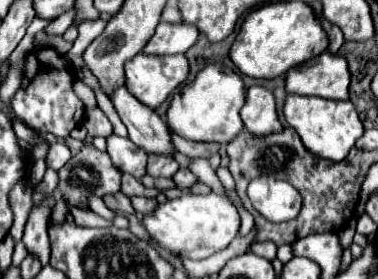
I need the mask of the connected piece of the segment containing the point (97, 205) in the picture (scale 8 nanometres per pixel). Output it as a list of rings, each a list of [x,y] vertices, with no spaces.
[[[90,195],[89,197],[89,206],[92,211],[101,215],[103,218],[107,220],[113,220],[115,217],[114,213],[110,209],[107,208],[104,201],[101,198],[98,198],[94,195]]]

